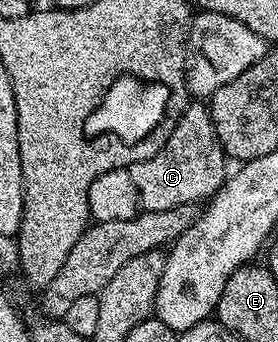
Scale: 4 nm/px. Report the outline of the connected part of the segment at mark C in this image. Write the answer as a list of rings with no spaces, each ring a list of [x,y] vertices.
[[[193,101],[186,104],[164,147],[151,158],[133,162],[128,170],[131,181],[135,182],[140,206],[146,211],[162,212],[163,209],[177,208],[181,204],[198,204],[212,198],[229,176],[227,162],[208,106],[204,102]]]

